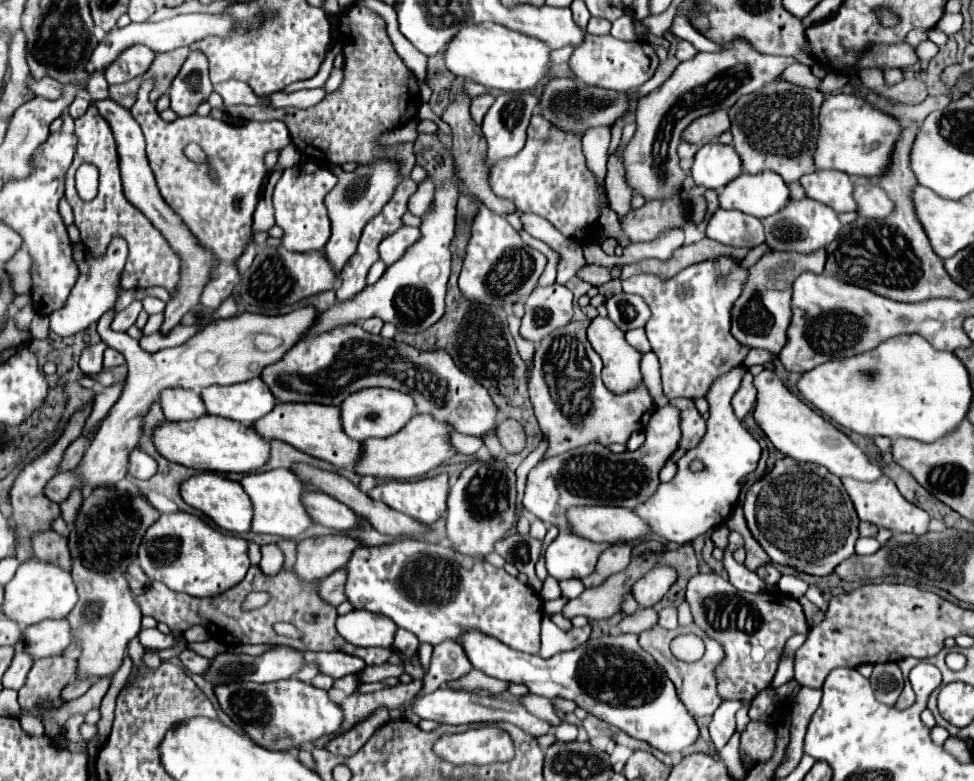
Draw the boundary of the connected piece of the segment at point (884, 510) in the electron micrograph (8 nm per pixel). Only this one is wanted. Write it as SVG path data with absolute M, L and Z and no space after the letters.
M887 477L879 479L877 483L863 483L863 481L853 481L853 479L843 479L843 485L847 493L851 495L851 501L855 505L855 511L861 521L873 523L879 529L891 529L893 533L913 533L913 535L925 535L929 531L929 513L923 511L921 507L909 503L895 483Z

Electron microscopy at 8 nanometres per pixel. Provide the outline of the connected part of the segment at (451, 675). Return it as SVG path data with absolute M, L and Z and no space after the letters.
M453 641L439 643L437 647L433 647L433 657L431 657L429 671L423 679L425 687L423 687L421 695L435 691L445 681L459 679L459 677L467 675L469 671L471 671L471 663L465 657L461 645L457 645Z

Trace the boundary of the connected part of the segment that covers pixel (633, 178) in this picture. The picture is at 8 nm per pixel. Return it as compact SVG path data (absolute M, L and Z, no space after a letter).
M733 39L721 45L717 53L697 53L693 59L677 65L673 75L653 93L643 97L635 111L637 131L625 147L625 169L629 185L647 201L663 199L675 193L685 179L679 167L677 147L681 133L695 119L719 109L729 109L741 95L759 91L765 83L773 81L779 73L795 63L791 57L773 57L759 53L747 39Z

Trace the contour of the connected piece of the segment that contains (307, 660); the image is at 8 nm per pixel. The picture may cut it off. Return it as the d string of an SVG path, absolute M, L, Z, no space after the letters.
M305 651L301 655L303 655L305 665L317 665L319 673L329 675L333 679L341 679L345 675L359 673L365 667L363 659L359 659L355 655L347 655L347 653L313 653L313 651Z

